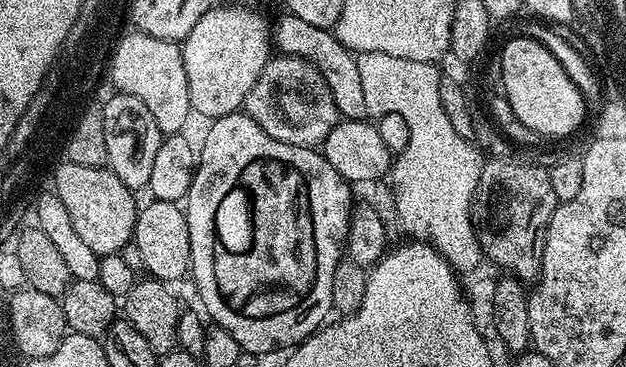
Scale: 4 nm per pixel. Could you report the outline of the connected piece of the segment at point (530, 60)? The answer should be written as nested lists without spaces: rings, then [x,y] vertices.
[[[507,38],[503,55],[497,59],[501,89],[515,119],[524,131],[544,134],[547,138],[563,138],[585,122],[585,107],[581,92],[553,56],[553,52],[534,39]]]

